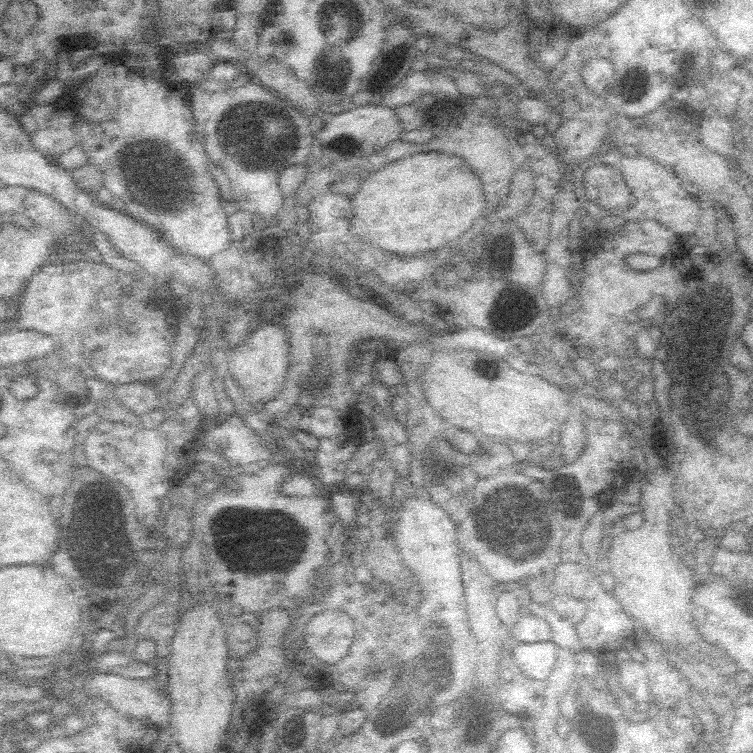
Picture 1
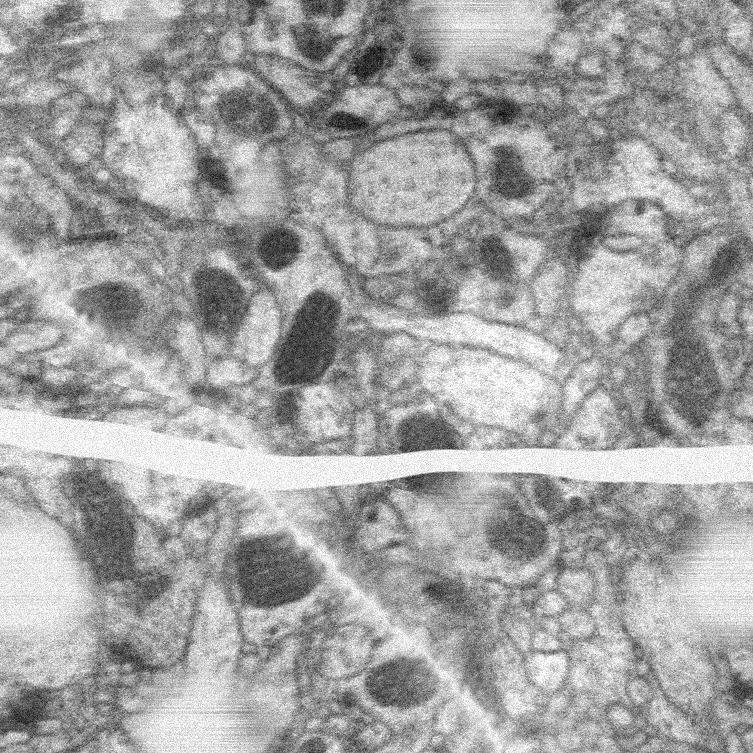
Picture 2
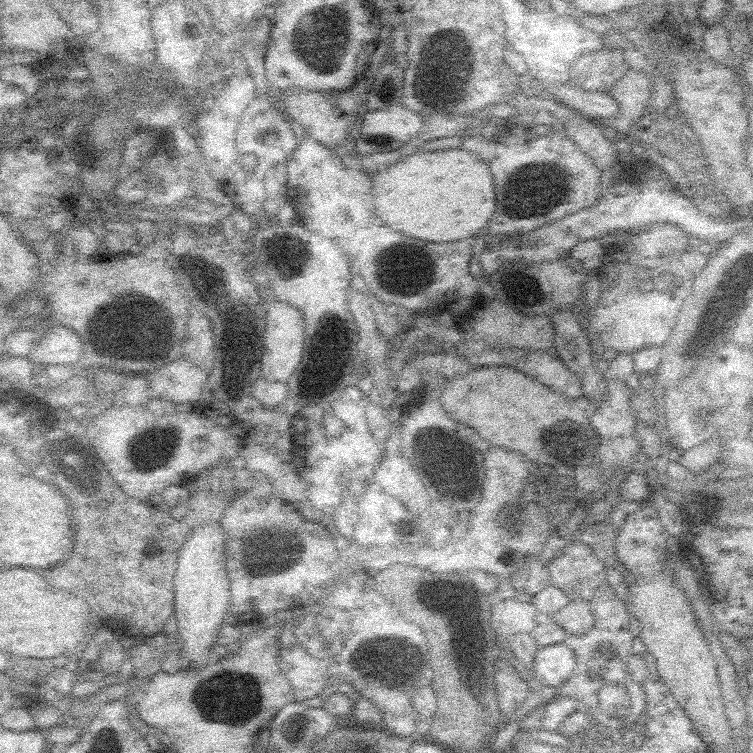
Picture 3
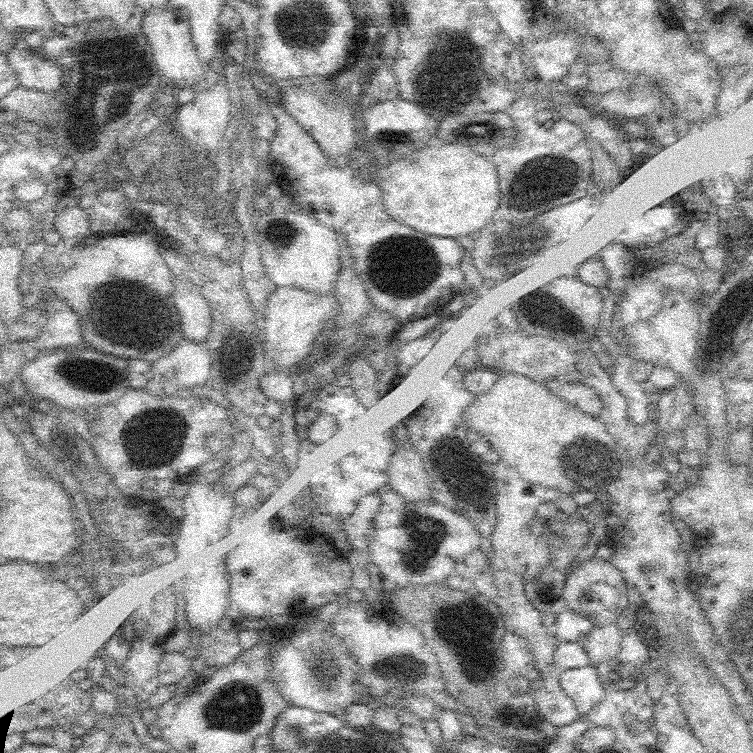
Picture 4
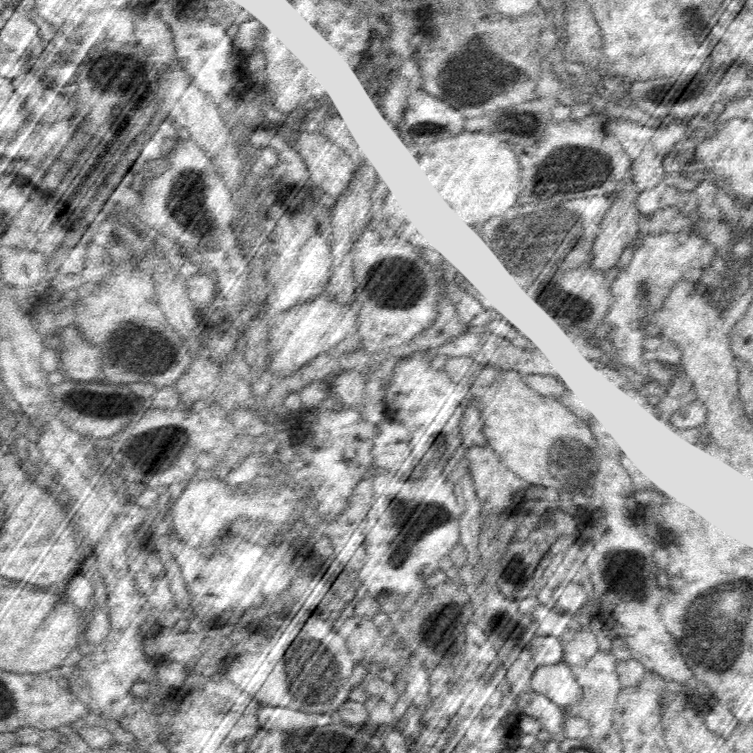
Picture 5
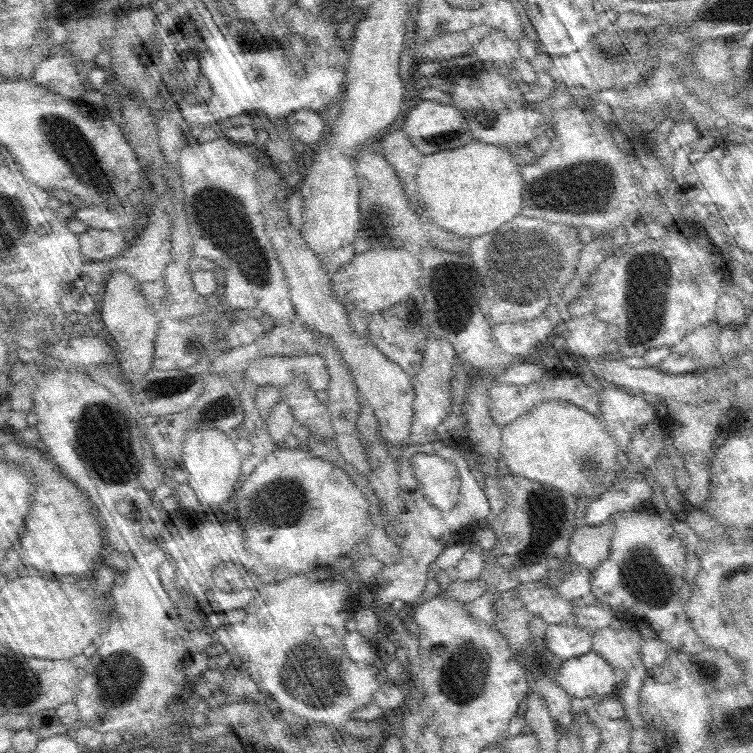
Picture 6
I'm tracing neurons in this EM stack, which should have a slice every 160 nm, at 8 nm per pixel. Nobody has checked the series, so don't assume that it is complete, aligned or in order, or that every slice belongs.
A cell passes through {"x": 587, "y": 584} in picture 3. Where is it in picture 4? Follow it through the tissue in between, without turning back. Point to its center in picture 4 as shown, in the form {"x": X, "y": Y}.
{"x": 592, "y": 571}

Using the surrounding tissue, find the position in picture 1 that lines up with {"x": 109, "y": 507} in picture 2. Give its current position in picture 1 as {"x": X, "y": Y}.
{"x": 96, "y": 479}

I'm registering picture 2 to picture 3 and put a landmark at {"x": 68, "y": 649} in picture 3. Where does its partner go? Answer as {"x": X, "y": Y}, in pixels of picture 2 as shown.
{"x": 81, "y": 681}

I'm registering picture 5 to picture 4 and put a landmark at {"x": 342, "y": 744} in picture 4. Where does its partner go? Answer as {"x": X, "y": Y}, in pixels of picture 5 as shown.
{"x": 326, "y": 742}

